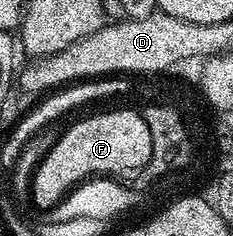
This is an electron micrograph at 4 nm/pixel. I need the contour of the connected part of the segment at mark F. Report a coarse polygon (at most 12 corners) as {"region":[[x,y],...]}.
{"region":[[138,111],[75,123],[33,173],[50,210],[94,176],[141,172],[151,132]]}

